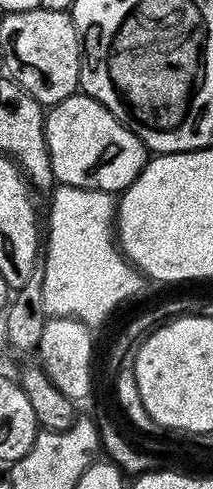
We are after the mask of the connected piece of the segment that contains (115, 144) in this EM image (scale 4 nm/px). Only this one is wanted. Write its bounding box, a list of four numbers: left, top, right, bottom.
[45,93,147,192]

